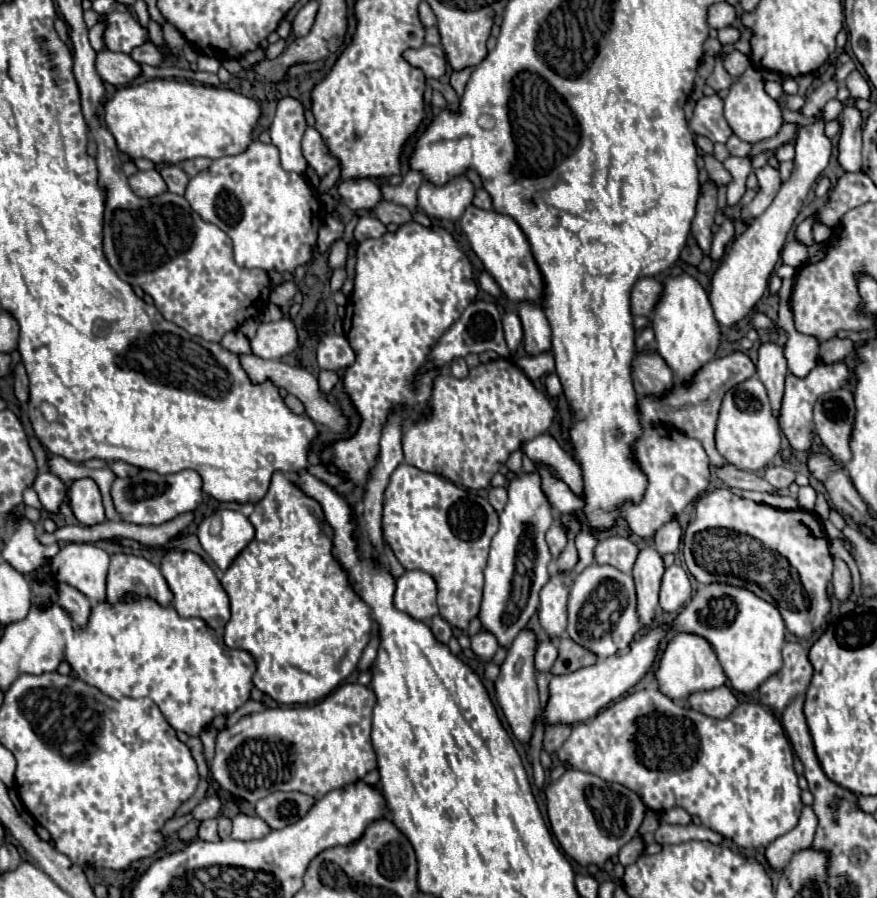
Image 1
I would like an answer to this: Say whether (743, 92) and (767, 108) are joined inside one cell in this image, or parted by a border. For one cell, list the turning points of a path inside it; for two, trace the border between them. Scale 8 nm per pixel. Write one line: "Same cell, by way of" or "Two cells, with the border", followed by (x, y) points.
Same cell, by way of (767, 107)

